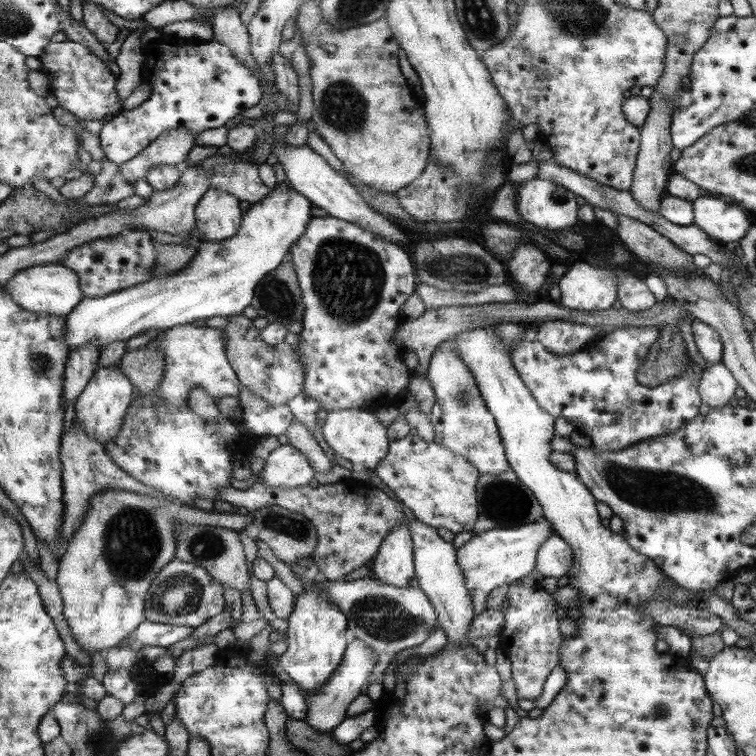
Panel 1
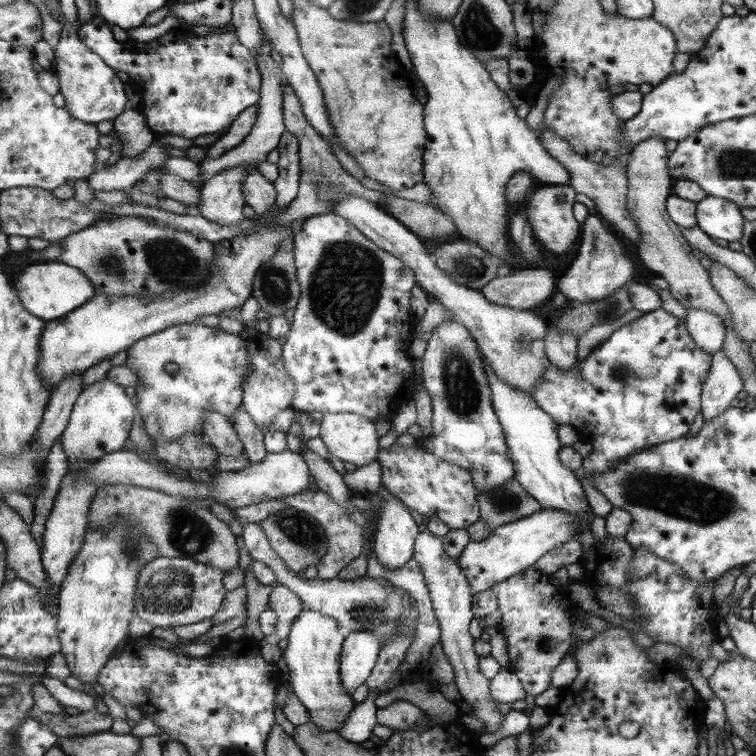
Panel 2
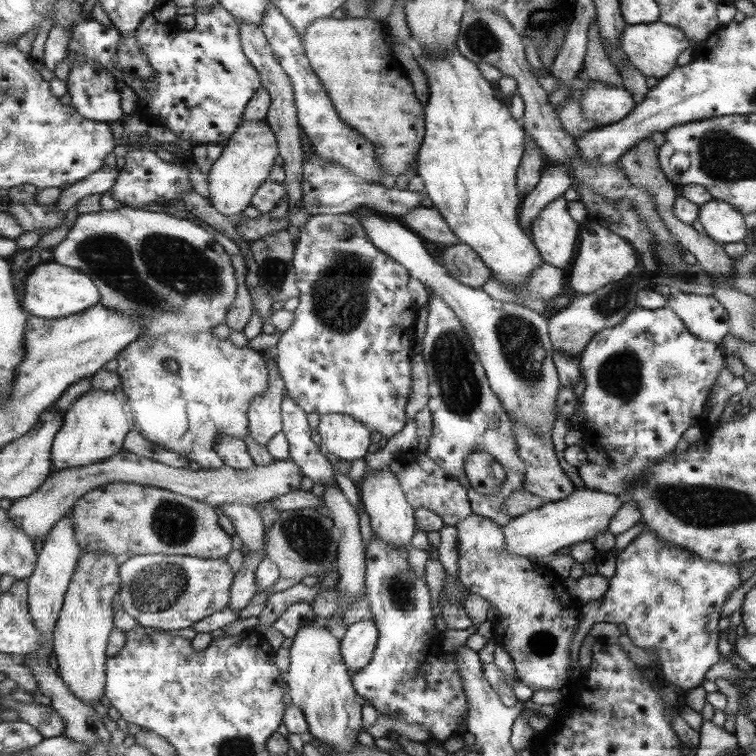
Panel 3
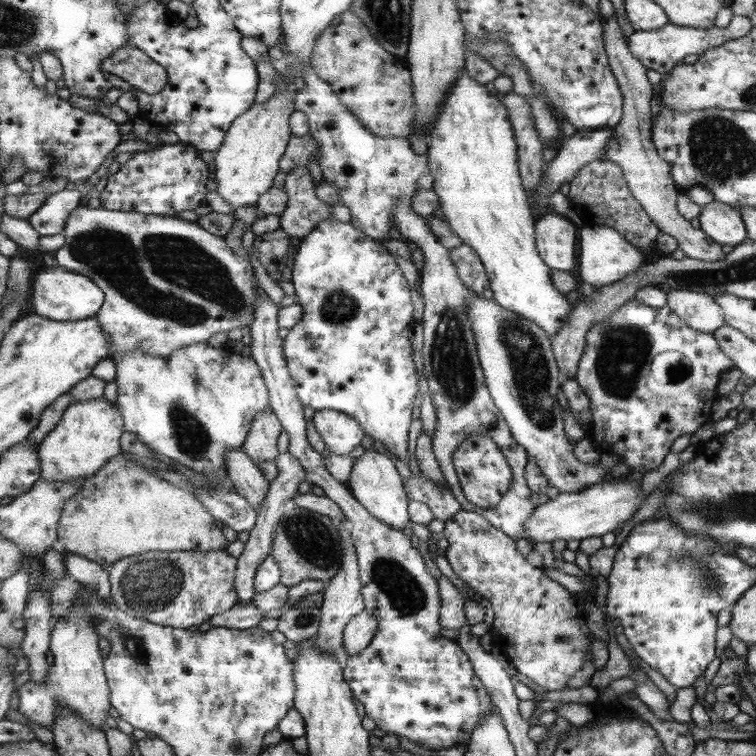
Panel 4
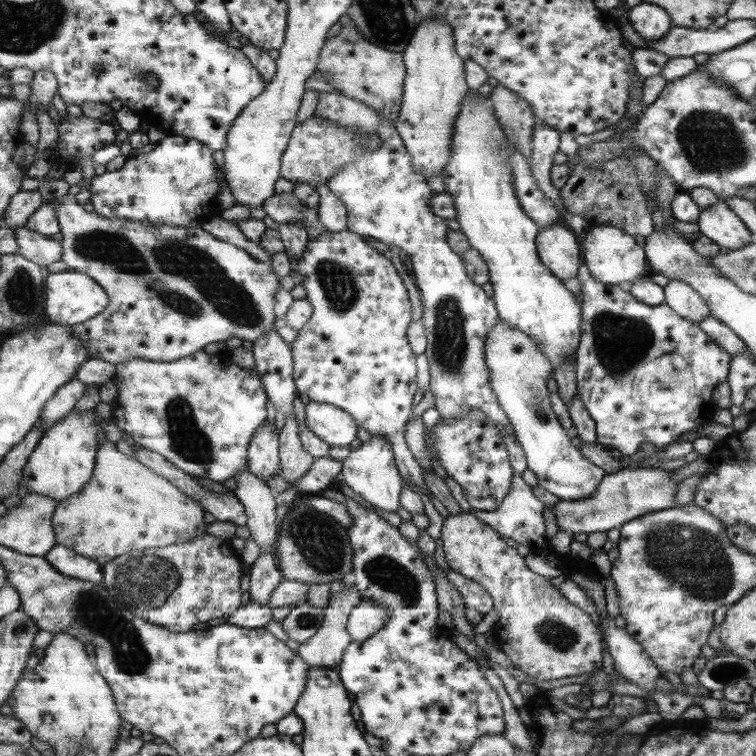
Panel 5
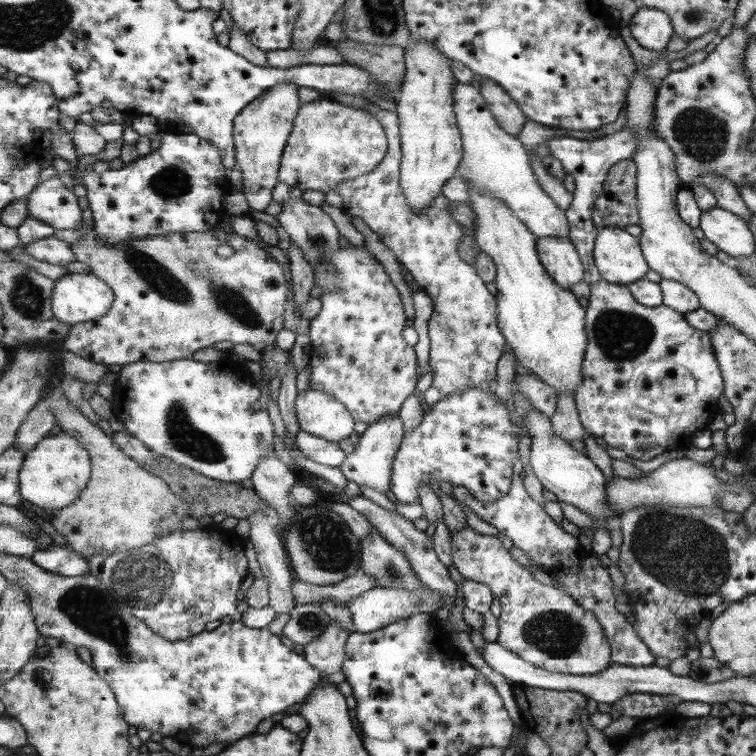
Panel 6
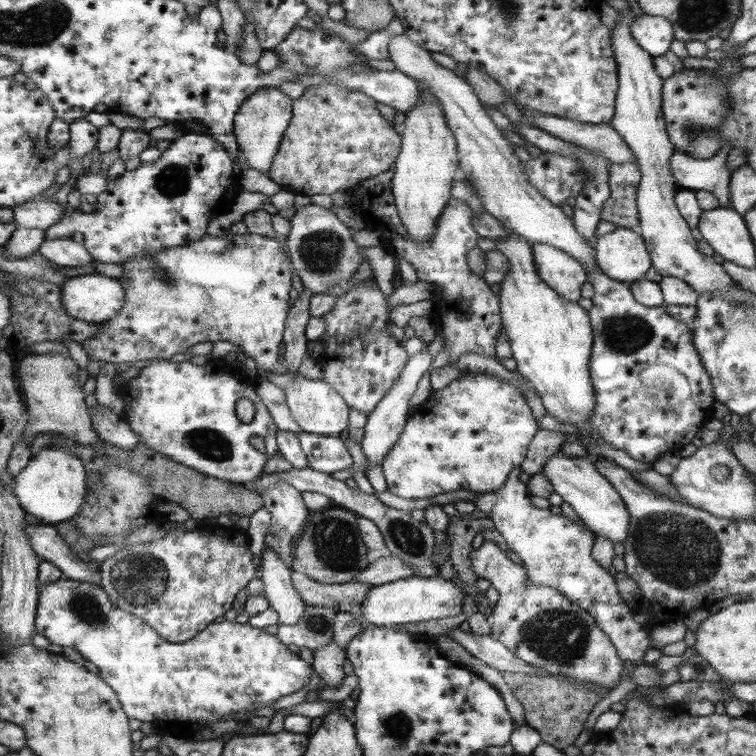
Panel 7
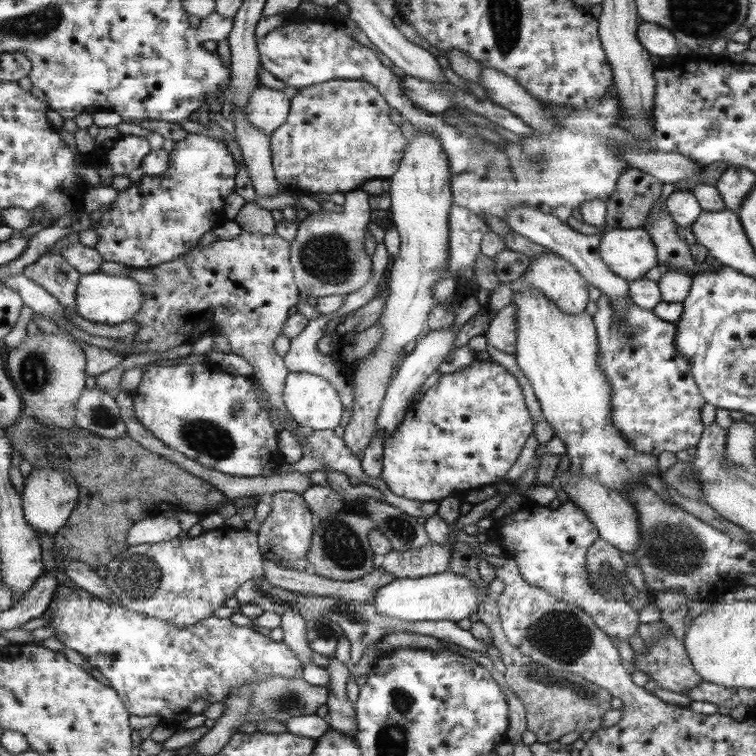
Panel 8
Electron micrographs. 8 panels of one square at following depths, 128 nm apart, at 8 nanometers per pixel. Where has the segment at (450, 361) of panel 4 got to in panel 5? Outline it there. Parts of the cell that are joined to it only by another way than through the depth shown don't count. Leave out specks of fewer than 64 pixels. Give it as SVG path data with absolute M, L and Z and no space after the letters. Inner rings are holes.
M317 93L318 101L313 115L344 129L351 129L358 135L373 131L380 136L377 150L362 152L358 158L342 166L325 185L344 204L347 231L366 236L372 242L379 242L387 247L394 244L409 257L413 267L413 282L415 280L414 284L423 304L420 323L426 339L423 353L427 357L430 376L427 391L434 398L432 402L435 409L441 417L447 418L467 409L479 409L499 428L509 452L509 460L513 465L512 486L495 510L485 512L471 508L461 486L447 476L444 483L450 495L457 501L462 512L478 517L481 522L494 529L495 533L513 539L520 545L527 545L535 554L557 557L558 568L563 574L567 575L569 571L576 569L595 582L603 582L603 578L589 570L583 561L574 560L567 554L555 554L545 535L542 517L544 505L534 495L531 486L522 479L522 472L527 470L526 455L491 388L484 346L487 331L498 322L494 300L488 299L481 286L474 284L474 280L471 280L463 268L462 257L448 244L449 228L443 218L431 210L430 199L434 192L425 178L412 168L410 153L406 151L402 137L398 135L397 126L361 101L339 93Z

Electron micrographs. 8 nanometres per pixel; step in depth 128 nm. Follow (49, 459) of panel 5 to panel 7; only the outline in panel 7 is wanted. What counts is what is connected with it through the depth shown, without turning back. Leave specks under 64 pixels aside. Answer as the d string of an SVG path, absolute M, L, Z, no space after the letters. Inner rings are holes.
M45 447L32 456L24 469L15 478L15 490L26 514L36 518L40 524L55 525L71 519L84 502L86 471L82 461L72 452Z

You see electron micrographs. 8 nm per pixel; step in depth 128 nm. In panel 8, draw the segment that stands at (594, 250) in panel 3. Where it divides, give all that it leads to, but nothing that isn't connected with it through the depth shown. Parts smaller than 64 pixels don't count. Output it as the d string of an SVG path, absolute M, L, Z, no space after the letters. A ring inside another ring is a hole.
M643 227L605 230L598 246L603 264L627 282L641 279L647 270L657 267L655 250Z

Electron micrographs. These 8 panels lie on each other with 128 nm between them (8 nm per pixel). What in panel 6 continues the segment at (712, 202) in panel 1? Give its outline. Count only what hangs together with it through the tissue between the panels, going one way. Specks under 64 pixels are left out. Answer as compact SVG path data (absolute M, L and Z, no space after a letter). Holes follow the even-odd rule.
M719 207L702 211L698 226L704 237L730 258L754 254L754 235L742 217Z

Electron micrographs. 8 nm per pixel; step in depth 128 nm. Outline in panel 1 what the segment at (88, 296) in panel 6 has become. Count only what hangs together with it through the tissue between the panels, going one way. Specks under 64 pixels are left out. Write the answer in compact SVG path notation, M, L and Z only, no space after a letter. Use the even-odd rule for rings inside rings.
M59 264L33 266L19 271L17 276L4 286L11 298L20 307L37 316L65 317L82 301L82 290L79 288L78 276L71 269Z

